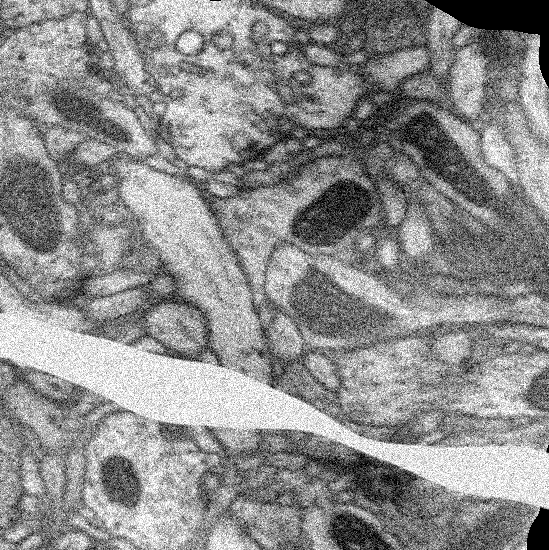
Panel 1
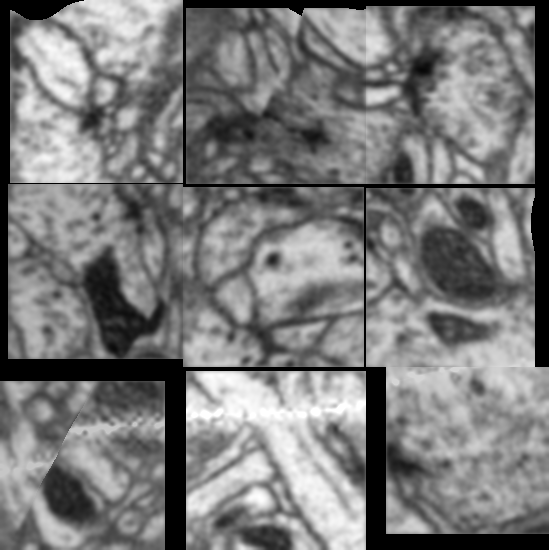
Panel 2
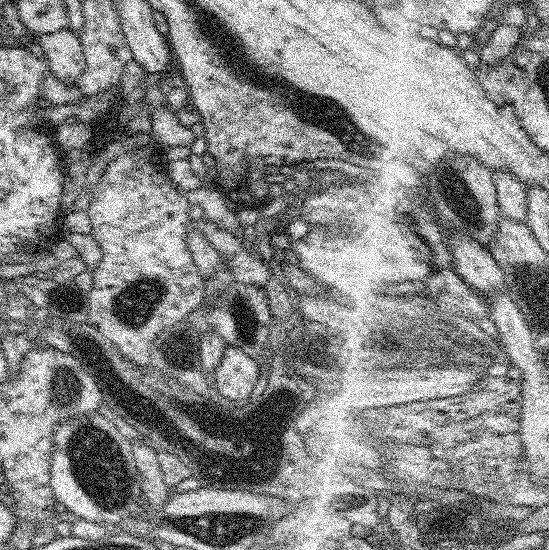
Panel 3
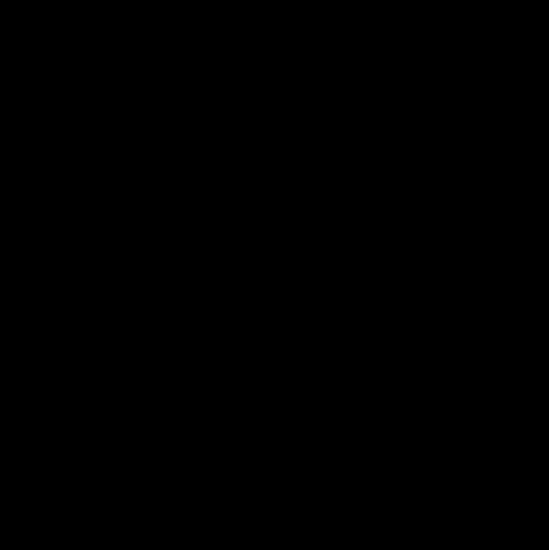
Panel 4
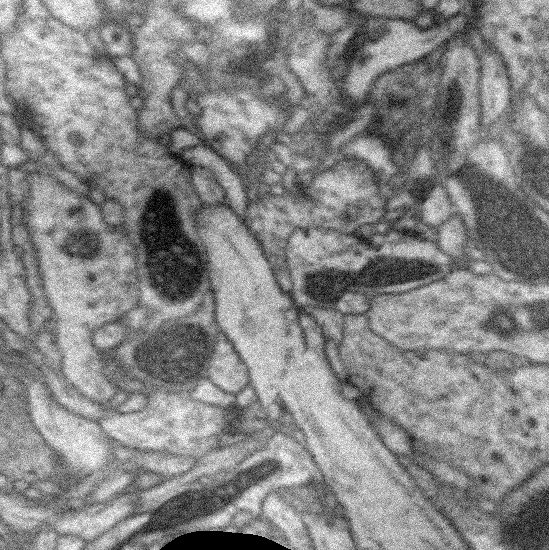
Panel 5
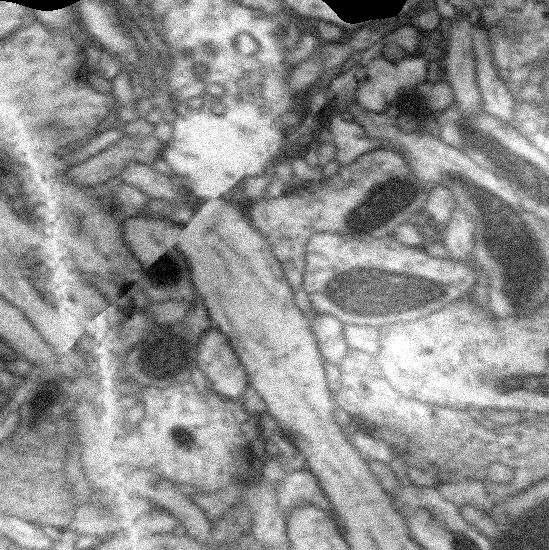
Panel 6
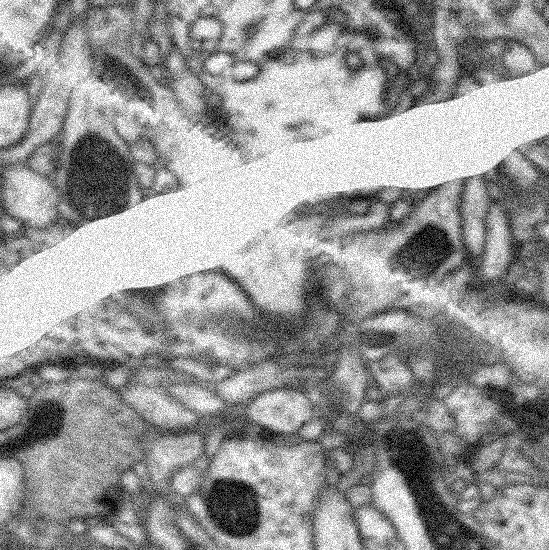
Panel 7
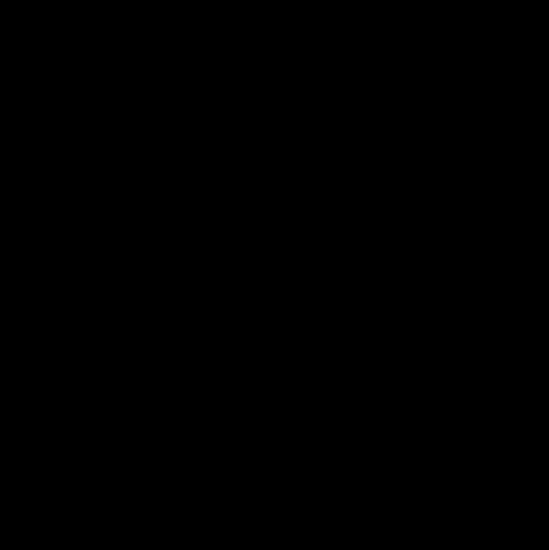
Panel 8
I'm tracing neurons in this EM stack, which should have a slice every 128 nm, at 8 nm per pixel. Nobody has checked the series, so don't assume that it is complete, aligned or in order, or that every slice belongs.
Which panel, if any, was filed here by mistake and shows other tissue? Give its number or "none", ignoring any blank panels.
none

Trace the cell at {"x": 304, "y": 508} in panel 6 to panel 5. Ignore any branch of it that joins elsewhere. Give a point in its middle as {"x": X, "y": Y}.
{"x": 332, "y": 541}

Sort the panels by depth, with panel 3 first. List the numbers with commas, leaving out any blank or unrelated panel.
3, 2, 5, 6, 1, 7

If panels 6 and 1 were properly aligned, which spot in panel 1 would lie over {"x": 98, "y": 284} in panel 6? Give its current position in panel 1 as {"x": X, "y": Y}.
{"x": 87, "y": 238}

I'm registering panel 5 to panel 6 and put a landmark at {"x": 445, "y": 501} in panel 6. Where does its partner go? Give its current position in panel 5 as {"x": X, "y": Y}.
{"x": 462, "y": 470}

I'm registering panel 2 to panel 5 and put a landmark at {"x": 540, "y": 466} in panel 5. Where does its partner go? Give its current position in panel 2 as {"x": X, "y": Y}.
{"x": 547, "y": 484}

